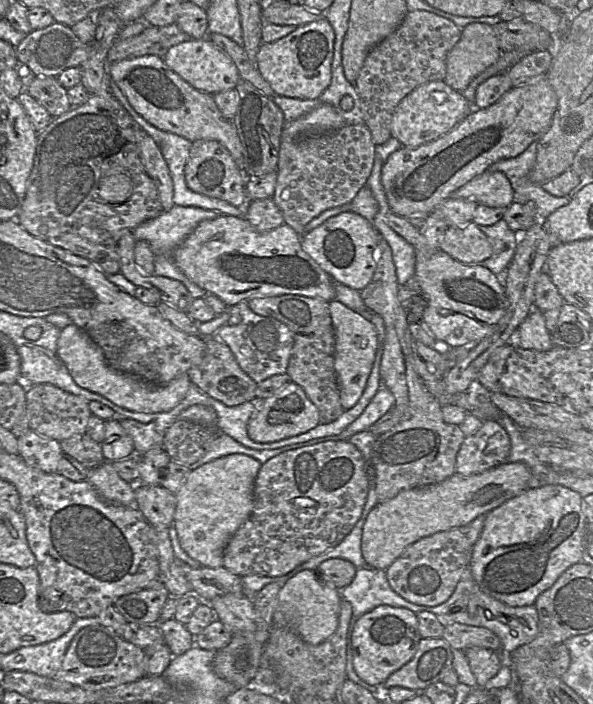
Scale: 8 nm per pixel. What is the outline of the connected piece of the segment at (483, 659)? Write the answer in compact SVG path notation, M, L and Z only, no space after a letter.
M472 647L464 651L477 688L483 688L492 679L504 664L501 653L490 649Z

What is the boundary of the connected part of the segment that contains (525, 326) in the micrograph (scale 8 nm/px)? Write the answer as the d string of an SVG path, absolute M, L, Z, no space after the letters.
M534 307L512 335L511 343L523 349L548 351L554 344L542 313Z

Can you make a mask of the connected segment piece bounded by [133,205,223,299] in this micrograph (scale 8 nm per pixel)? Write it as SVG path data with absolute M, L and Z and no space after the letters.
M174 205L170 210L163 211L156 218L149 220L133 230L133 238L136 241L146 241L149 243L151 249L155 253L154 274L170 279L178 280L189 291L191 296L196 299L205 296L206 291L191 282L175 265L171 254L188 235L197 227L197 225L208 219L215 219L222 213L215 210L205 210L194 206L176 206Z

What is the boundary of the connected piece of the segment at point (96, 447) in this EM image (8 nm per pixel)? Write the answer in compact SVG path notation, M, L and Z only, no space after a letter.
M87 433L75 434L60 442L63 452L88 469L100 466L104 461L101 444L95 442Z

